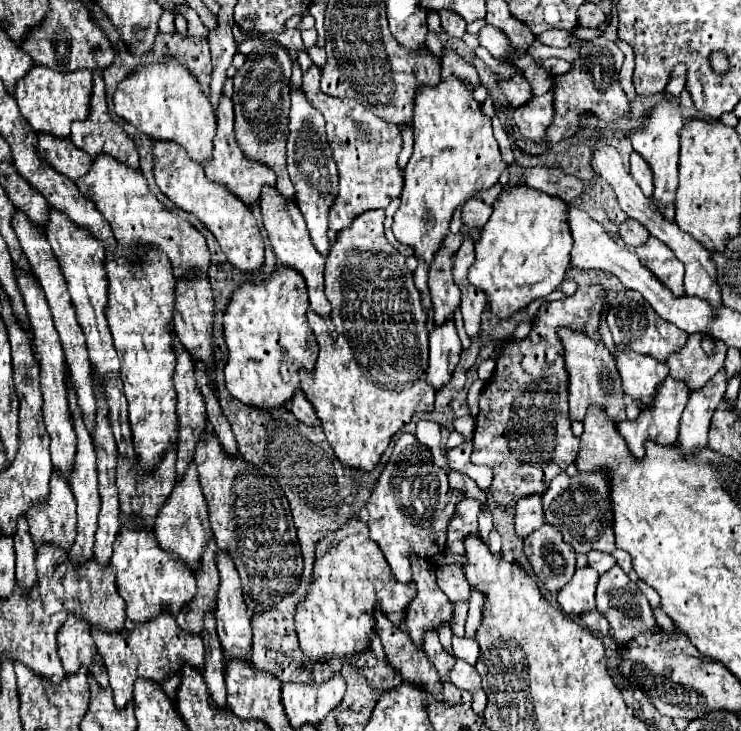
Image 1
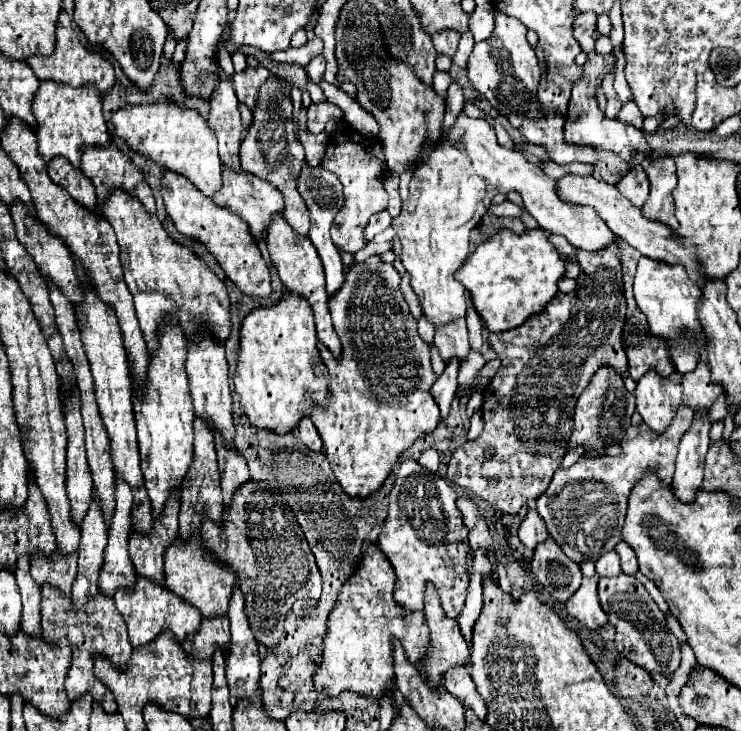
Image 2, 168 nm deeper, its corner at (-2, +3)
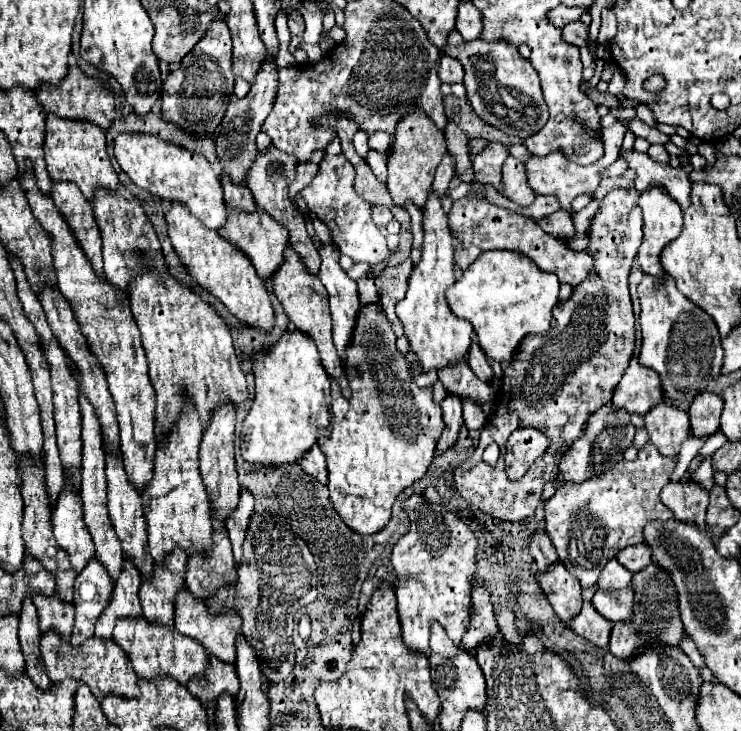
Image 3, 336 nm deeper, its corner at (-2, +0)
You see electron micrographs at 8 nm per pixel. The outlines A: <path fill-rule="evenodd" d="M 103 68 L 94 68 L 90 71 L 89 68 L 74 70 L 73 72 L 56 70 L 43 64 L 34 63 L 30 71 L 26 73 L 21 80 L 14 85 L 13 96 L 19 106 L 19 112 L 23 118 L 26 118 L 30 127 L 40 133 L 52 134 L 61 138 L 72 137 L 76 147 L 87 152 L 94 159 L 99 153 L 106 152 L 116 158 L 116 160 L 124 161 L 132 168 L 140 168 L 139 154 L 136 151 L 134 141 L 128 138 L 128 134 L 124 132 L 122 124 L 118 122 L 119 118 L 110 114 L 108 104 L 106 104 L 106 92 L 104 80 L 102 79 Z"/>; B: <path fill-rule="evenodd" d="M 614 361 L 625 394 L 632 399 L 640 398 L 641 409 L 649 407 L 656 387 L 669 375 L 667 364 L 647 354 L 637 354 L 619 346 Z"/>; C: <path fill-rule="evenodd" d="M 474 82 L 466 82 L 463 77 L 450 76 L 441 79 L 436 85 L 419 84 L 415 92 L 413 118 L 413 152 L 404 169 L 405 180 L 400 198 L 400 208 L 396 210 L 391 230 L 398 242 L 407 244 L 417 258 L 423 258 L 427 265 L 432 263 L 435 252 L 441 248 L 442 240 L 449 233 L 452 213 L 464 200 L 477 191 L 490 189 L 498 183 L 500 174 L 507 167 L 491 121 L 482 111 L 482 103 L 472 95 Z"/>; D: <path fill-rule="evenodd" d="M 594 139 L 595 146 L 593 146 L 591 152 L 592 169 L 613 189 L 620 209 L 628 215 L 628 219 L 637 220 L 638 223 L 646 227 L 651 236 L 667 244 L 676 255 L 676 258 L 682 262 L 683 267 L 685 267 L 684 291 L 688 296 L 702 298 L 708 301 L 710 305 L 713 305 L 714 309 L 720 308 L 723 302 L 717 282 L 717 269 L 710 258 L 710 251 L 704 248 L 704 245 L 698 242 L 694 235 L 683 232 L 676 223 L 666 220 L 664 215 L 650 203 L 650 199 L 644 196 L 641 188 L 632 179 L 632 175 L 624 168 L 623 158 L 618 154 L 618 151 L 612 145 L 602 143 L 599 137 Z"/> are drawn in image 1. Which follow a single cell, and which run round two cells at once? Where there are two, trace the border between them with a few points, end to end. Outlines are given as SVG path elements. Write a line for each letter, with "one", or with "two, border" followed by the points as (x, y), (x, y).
A: two, border (92, 71), (92, 87), (88, 110), (82, 119), (76, 119), (70, 125), (71, 136)
B: one
C: one
D: one

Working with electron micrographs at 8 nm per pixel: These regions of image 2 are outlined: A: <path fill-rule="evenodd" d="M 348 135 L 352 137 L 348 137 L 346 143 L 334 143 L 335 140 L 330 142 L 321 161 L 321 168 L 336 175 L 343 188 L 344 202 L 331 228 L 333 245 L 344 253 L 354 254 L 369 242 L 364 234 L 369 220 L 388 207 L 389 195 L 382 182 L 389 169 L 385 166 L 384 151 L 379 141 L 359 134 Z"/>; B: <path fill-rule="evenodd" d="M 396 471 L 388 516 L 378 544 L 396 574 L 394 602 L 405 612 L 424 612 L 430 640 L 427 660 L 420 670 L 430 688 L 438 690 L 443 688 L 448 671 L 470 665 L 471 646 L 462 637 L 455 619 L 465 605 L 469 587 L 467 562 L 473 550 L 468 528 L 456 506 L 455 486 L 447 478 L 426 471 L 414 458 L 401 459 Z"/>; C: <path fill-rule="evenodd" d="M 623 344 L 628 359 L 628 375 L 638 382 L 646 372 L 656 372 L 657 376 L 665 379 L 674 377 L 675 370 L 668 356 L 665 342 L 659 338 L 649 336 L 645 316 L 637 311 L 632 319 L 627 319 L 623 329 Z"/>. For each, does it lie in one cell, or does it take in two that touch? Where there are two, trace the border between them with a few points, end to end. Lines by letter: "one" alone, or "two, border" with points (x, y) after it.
A: one
B: two, border (423, 611), (422, 599), (426, 587), (430, 584), (439, 597), (443, 613), (454, 620)
C: one

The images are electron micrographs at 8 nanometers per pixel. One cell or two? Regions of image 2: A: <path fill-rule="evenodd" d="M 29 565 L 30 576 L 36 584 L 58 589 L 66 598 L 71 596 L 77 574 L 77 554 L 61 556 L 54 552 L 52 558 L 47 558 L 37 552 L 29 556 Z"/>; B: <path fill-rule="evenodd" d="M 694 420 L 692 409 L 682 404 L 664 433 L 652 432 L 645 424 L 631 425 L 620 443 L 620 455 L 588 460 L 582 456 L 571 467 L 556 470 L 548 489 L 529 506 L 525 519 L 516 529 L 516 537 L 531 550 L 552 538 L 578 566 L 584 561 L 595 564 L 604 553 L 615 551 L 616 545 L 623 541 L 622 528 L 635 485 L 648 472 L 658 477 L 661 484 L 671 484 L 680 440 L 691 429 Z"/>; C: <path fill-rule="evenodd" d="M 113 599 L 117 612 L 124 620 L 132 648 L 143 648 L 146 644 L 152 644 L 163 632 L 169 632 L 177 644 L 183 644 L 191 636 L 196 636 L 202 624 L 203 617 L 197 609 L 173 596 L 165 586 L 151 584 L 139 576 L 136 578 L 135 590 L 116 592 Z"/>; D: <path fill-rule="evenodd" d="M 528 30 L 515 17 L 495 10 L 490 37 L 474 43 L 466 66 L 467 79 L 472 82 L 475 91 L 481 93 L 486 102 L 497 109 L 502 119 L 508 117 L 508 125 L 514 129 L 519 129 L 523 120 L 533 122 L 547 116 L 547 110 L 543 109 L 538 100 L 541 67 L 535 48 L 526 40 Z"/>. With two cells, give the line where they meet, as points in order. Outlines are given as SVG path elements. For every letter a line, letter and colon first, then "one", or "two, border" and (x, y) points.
A: one
B: two, border (534, 505), (543, 521), (549, 537)
C: one
D: one

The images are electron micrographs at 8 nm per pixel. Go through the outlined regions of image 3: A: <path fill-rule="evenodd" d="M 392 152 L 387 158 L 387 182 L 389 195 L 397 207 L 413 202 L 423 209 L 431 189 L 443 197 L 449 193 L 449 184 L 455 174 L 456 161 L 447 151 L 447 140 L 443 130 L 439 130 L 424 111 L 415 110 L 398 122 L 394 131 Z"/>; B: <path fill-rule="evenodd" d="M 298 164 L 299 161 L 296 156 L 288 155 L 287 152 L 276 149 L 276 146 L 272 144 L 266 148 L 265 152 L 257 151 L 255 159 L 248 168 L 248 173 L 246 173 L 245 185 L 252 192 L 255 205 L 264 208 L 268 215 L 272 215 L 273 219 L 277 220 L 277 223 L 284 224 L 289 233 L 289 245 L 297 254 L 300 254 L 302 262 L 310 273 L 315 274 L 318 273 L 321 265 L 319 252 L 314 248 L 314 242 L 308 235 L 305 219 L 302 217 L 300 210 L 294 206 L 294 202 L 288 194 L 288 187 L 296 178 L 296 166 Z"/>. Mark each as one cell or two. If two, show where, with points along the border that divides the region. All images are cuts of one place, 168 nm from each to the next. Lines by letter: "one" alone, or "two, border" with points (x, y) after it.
A: two, border (446, 150), (441, 155), (441, 160), (435, 170), (431, 184), (432, 188)
B: one

